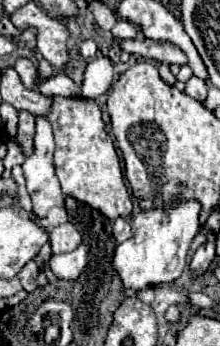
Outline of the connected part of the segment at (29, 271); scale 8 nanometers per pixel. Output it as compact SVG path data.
M30 260L30 262L20 270L20 274L18 274L18 278L20 278L20 282L22 282L22 288L24 288L26 292L32 292L32 290L38 288L36 276L38 276L38 266L36 266L34 260Z

